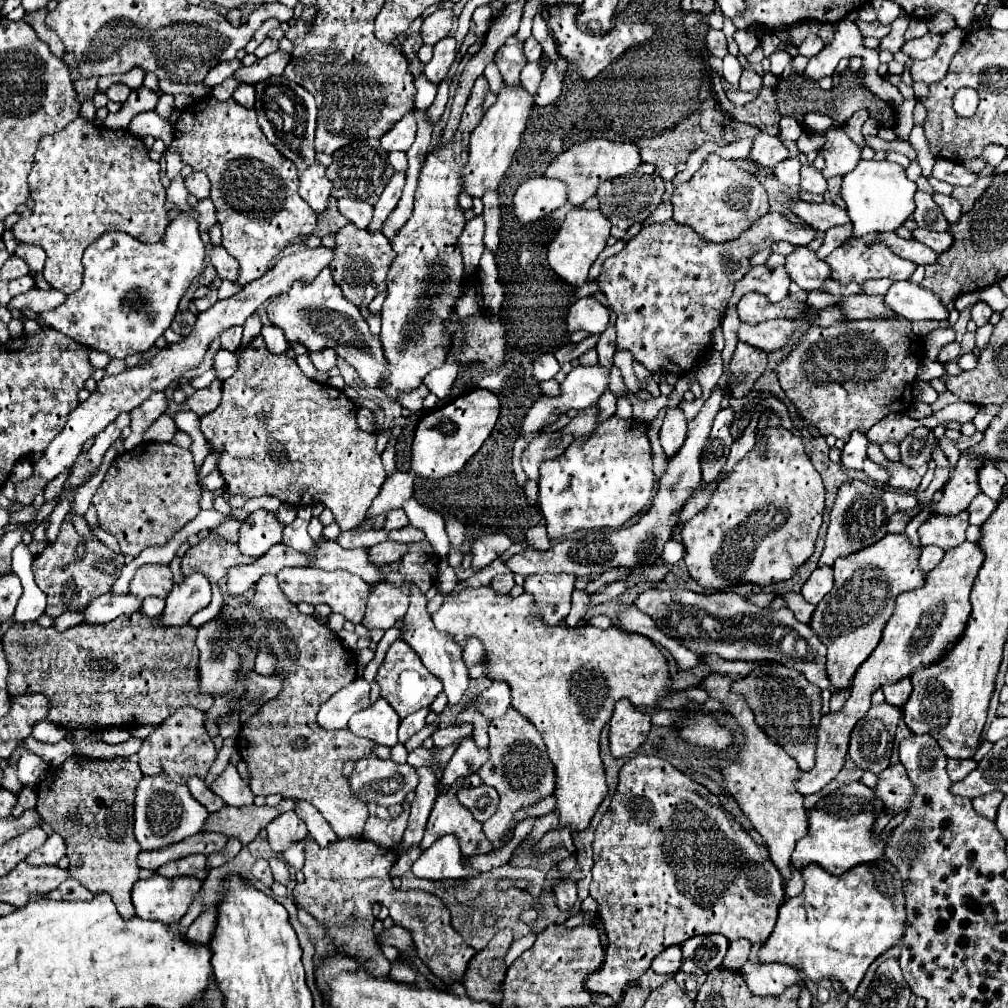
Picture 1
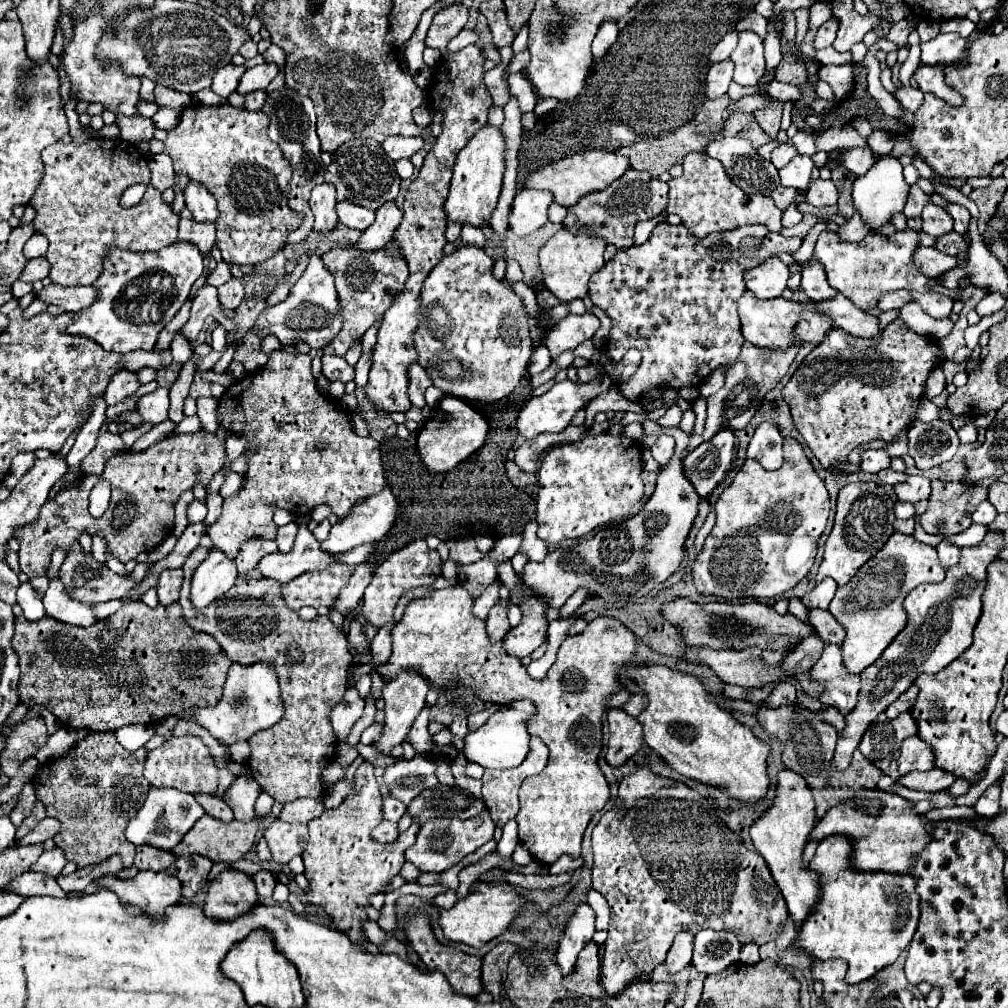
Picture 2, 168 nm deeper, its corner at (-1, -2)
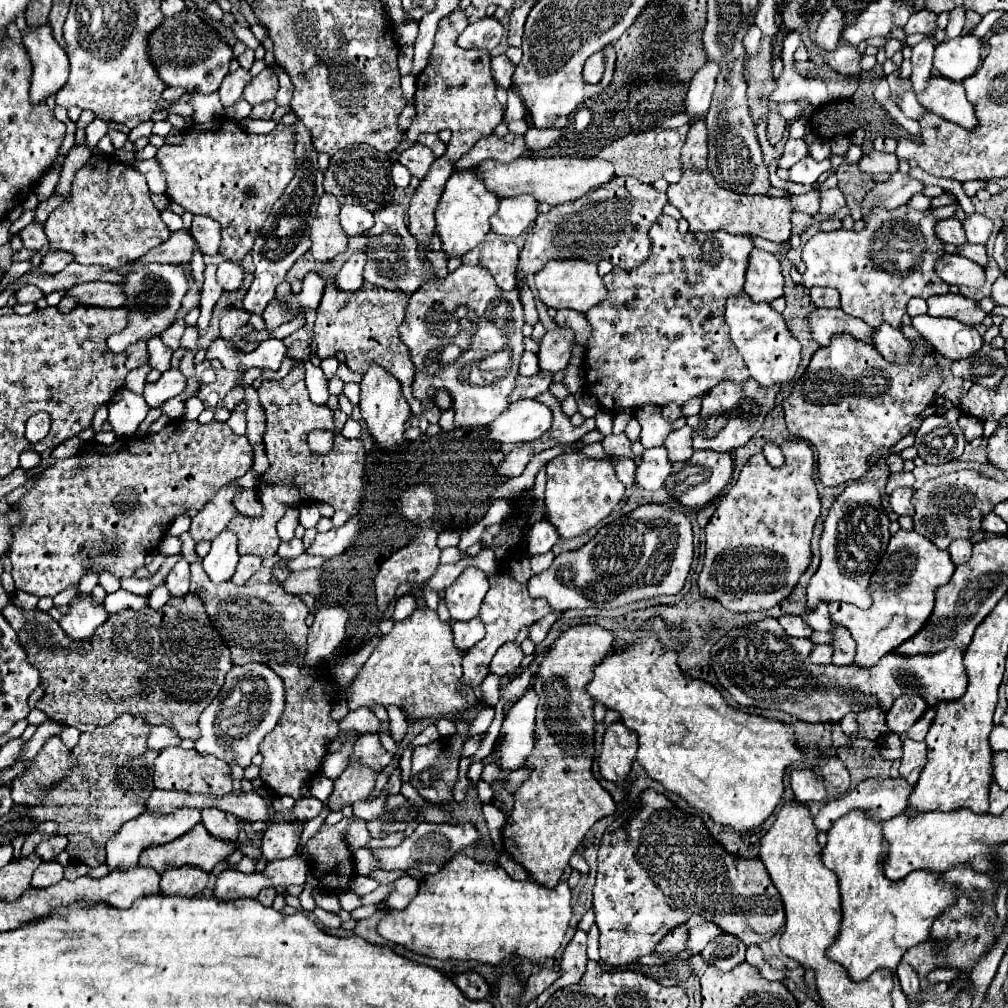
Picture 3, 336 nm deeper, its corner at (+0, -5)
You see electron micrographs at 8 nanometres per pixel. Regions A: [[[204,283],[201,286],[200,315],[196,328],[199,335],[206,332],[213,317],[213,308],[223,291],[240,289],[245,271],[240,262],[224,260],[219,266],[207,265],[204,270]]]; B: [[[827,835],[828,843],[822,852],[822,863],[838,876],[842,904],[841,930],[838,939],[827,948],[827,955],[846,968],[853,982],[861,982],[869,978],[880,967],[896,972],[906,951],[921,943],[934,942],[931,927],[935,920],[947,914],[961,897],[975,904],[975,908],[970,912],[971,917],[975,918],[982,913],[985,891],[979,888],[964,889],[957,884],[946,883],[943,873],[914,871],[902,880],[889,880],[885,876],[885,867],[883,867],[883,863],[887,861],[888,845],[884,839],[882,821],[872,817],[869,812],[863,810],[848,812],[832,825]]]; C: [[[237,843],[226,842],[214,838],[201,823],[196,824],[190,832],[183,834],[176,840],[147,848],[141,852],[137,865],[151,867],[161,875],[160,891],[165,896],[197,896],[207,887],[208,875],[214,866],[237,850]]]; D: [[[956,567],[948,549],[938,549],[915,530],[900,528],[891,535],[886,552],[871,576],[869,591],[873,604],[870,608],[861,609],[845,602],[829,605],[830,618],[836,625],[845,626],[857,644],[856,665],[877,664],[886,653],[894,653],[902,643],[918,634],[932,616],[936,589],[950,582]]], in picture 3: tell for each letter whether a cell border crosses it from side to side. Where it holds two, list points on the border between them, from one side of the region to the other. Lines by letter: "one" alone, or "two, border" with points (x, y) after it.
A: two, border (217, 266), (216, 281), (223, 290)
B: one
C: two, border (208, 872), (193, 865), (180, 865), (178, 867), (166, 868), (160, 874)
D: one

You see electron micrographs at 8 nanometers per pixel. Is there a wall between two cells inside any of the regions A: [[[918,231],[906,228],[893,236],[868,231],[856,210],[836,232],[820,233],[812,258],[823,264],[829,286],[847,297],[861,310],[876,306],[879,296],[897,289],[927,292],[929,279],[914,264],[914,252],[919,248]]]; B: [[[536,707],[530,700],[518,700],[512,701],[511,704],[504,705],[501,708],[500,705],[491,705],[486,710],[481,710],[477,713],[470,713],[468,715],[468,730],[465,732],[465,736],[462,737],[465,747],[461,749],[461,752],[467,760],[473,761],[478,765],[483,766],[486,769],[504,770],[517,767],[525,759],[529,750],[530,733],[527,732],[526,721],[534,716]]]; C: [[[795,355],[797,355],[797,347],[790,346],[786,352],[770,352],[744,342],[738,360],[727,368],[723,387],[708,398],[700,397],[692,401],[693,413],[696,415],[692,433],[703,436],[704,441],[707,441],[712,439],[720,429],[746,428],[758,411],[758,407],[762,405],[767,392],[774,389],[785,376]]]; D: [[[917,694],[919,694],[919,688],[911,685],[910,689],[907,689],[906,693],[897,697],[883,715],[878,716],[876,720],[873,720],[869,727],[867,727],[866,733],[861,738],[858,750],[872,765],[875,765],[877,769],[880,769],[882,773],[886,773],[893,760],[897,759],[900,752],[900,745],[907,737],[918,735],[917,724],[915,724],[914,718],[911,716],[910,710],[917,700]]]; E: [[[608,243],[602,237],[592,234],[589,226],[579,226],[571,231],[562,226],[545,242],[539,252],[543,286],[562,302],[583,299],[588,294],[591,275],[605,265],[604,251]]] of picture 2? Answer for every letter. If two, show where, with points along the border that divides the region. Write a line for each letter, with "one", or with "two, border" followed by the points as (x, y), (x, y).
A: two, border (836, 232), (842, 241), (858, 241), (870, 232)
B: two, border (501, 708), (494, 711), (477, 728), (467, 730)
C: two, border (707, 398), (706, 419), (702, 435)
D: two, border (909, 712), (900, 712), (892, 718), (883, 715)
E: one

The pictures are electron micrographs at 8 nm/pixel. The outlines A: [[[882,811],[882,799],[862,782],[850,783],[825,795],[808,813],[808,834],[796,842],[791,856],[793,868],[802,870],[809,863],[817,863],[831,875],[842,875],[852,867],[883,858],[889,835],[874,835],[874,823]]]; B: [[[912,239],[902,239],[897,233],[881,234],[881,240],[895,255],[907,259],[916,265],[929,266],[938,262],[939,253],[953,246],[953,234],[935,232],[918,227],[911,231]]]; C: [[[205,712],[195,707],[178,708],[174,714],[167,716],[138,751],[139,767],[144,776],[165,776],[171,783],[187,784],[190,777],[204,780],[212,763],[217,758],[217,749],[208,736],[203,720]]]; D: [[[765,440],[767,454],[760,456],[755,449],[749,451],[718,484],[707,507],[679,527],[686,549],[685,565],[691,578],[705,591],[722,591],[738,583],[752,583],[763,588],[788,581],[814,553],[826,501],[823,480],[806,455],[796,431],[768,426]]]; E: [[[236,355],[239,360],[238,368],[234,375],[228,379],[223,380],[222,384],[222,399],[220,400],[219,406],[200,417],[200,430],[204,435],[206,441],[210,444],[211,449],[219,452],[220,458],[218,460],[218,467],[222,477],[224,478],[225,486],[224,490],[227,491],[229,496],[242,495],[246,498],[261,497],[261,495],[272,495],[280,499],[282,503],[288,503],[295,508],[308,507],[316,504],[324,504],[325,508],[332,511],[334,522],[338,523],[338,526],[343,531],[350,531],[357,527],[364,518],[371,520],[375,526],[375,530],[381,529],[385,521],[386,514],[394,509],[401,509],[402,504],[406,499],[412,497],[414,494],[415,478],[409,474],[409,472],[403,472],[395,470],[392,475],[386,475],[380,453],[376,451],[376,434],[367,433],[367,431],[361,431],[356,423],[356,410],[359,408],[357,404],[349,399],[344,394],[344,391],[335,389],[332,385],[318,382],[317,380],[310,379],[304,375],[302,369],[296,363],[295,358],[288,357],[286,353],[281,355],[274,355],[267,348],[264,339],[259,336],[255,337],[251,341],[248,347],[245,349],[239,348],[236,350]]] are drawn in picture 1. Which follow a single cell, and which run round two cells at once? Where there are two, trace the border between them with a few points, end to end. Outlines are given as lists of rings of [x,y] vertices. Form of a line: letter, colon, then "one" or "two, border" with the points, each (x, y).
A: one
B: two, border (913, 238), (926, 244), (938, 253)
C: one
D: one
E: two, border (387, 477), (373, 498), (365, 514), (366, 517)

